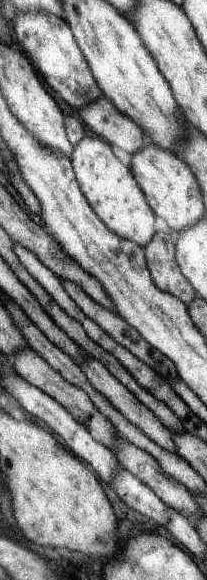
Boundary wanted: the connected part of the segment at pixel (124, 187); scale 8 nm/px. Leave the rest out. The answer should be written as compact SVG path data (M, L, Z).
M91 135L83 136L74 144L73 155L70 158L82 192L86 194L86 200L106 225L120 237L137 245L144 247L149 244L156 235L153 229L155 215L151 211L149 199L143 193L134 173L117 159L117 155L111 151L105 140L101 141L99 137Z

